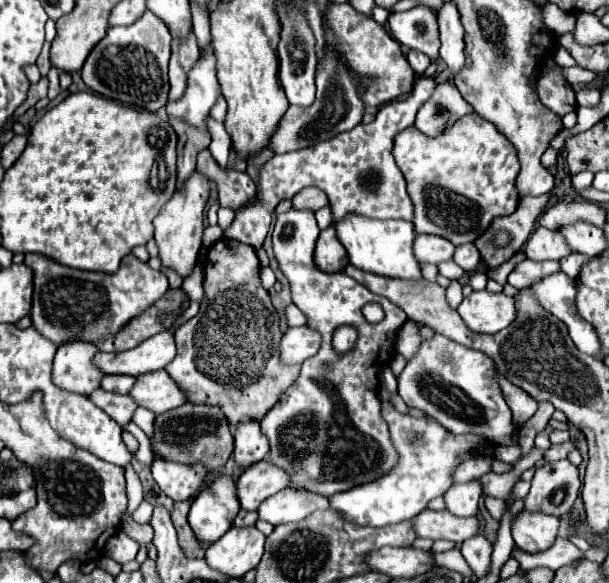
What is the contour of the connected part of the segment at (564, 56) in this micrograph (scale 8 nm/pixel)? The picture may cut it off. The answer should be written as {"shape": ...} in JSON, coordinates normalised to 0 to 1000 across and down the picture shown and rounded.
{"shape":[[[923,79],[916,81],[915,87],[908,96],[908,101],[910,101],[910,106],[921,115],[939,115],[946,111],[946,106],[941,101],[941,98]]]}

